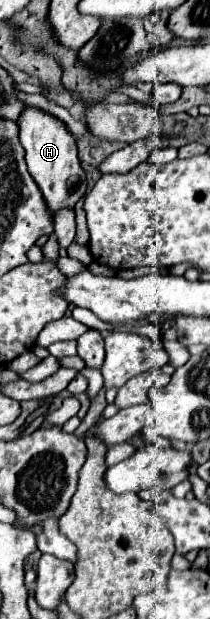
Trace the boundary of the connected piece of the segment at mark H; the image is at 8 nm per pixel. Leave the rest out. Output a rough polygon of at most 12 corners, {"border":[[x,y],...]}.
{"border":[[18,118],[28,172],[54,214],[86,192],[76,140],[60,118]]}

